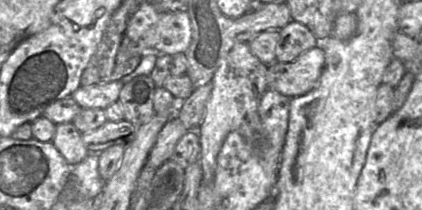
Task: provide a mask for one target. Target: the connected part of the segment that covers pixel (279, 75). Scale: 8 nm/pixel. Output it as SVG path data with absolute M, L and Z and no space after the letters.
M321 47L311 48L292 62L269 65L267 86L289 98L304 95L314 89L325 65L325 53Z

